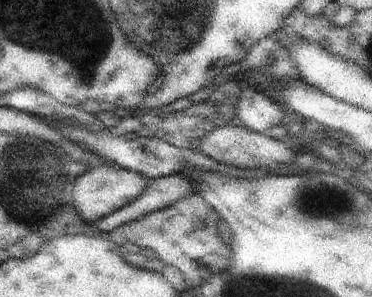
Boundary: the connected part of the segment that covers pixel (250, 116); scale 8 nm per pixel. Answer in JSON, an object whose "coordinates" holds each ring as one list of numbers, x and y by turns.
{"coordinates":[[244,84,237,102,237,123,256,132,268,134,270,128,280,125,286,111,286,106,270,98,270,94,254,84]]}

